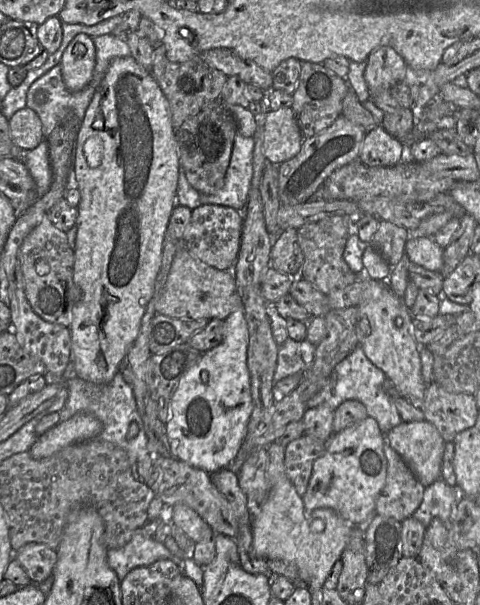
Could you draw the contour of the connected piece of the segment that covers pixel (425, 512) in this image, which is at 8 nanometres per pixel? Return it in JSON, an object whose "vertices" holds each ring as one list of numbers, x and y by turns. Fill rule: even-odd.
{"vertices":[[440,478,425,487,422,502,413,517,425,528,433,518,439,518,448,528,451,513,463,497,457,486,451,487]]}

